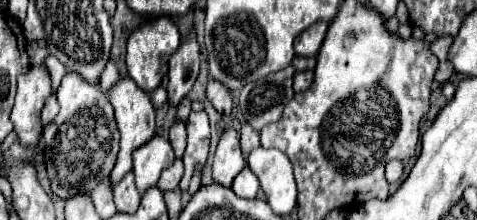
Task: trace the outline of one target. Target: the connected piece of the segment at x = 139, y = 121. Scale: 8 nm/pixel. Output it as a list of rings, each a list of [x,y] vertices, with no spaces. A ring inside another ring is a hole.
[[[129,76],[119,80],[109,92],[109,100],[115,108],[115,120],[117,120],[117,126],[119,126],[119,132],[121,132],[121,150],[119,150],[119,158],[117,158],[117,164],[109,176],[109,182],[111,186],[115,186],[117,182],[121,182],[121,178],[131,172],[131,154],[133,150],[137,150],[139,146],[143,146],[145,142],[149,142],[153,136],[155,136],[155,108],[151,104],[151,98],[147,92],[143,92]]]

